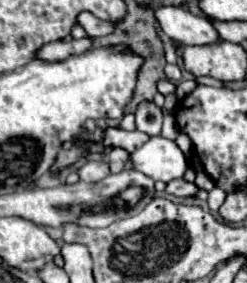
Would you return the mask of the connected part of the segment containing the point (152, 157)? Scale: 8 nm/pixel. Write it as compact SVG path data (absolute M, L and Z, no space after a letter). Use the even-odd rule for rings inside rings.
M152 136L142 148L138 148L132 156L134 168L144 172L154 180L176 180L184 178L186 170L190 168L184 152L178 148L174 140L164 136Z

